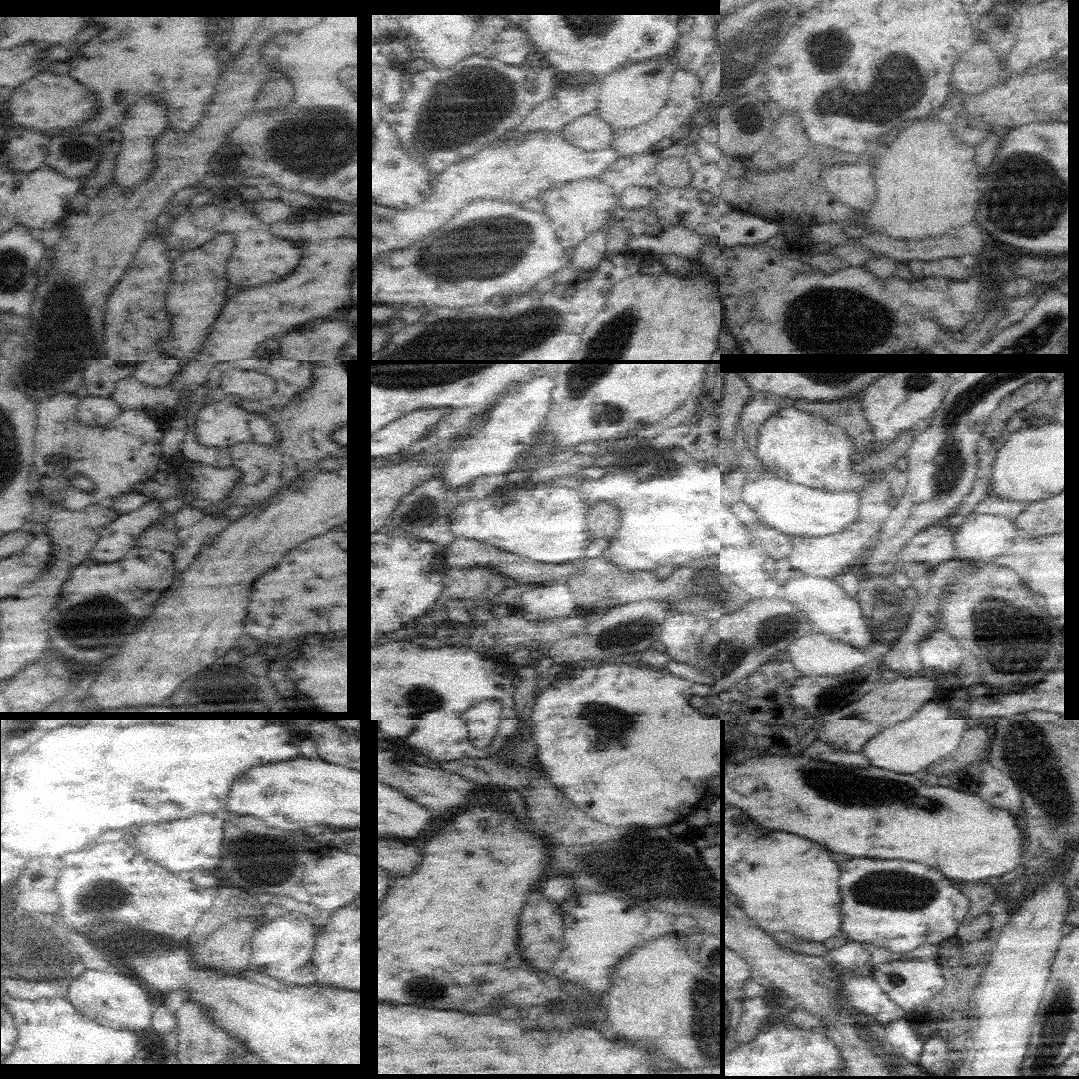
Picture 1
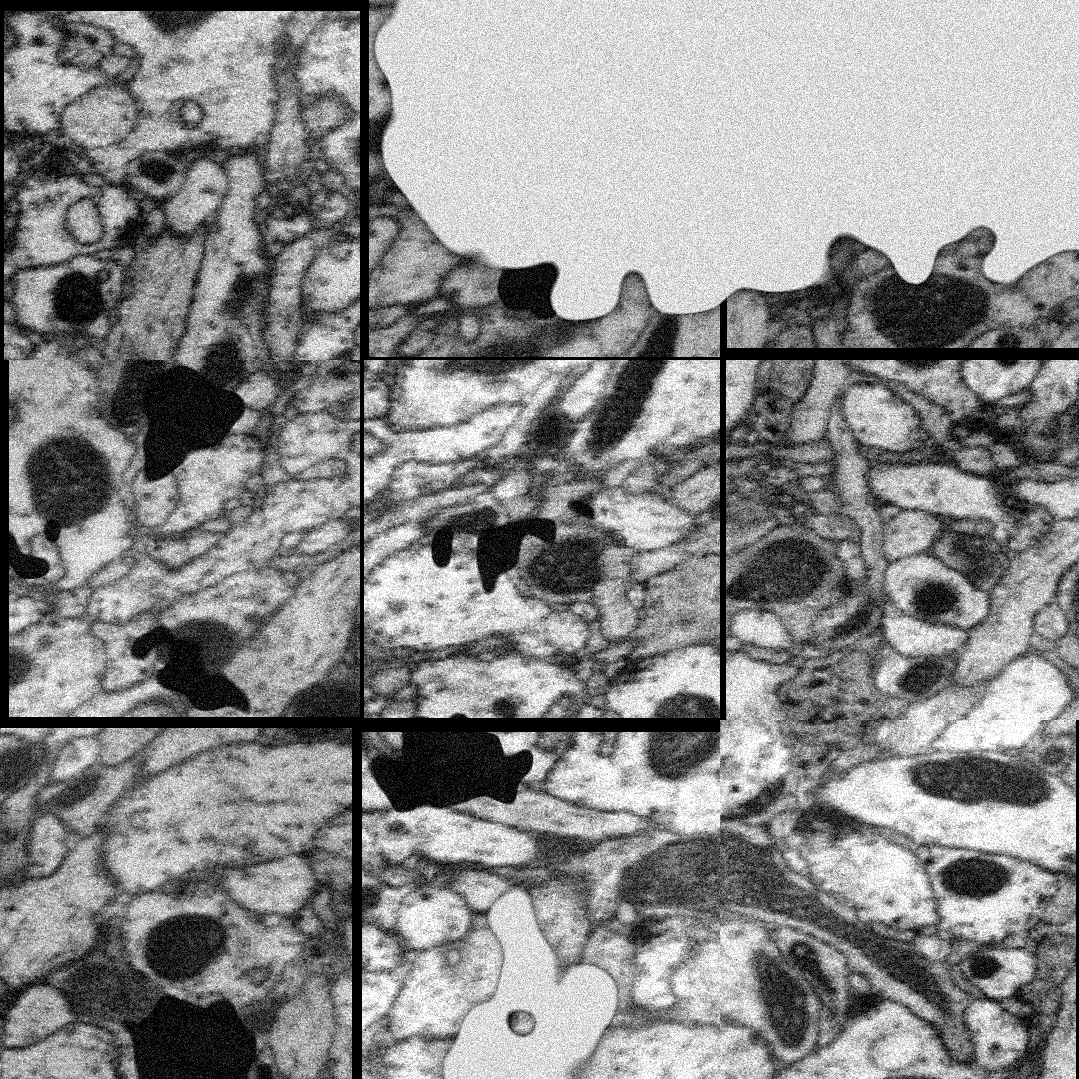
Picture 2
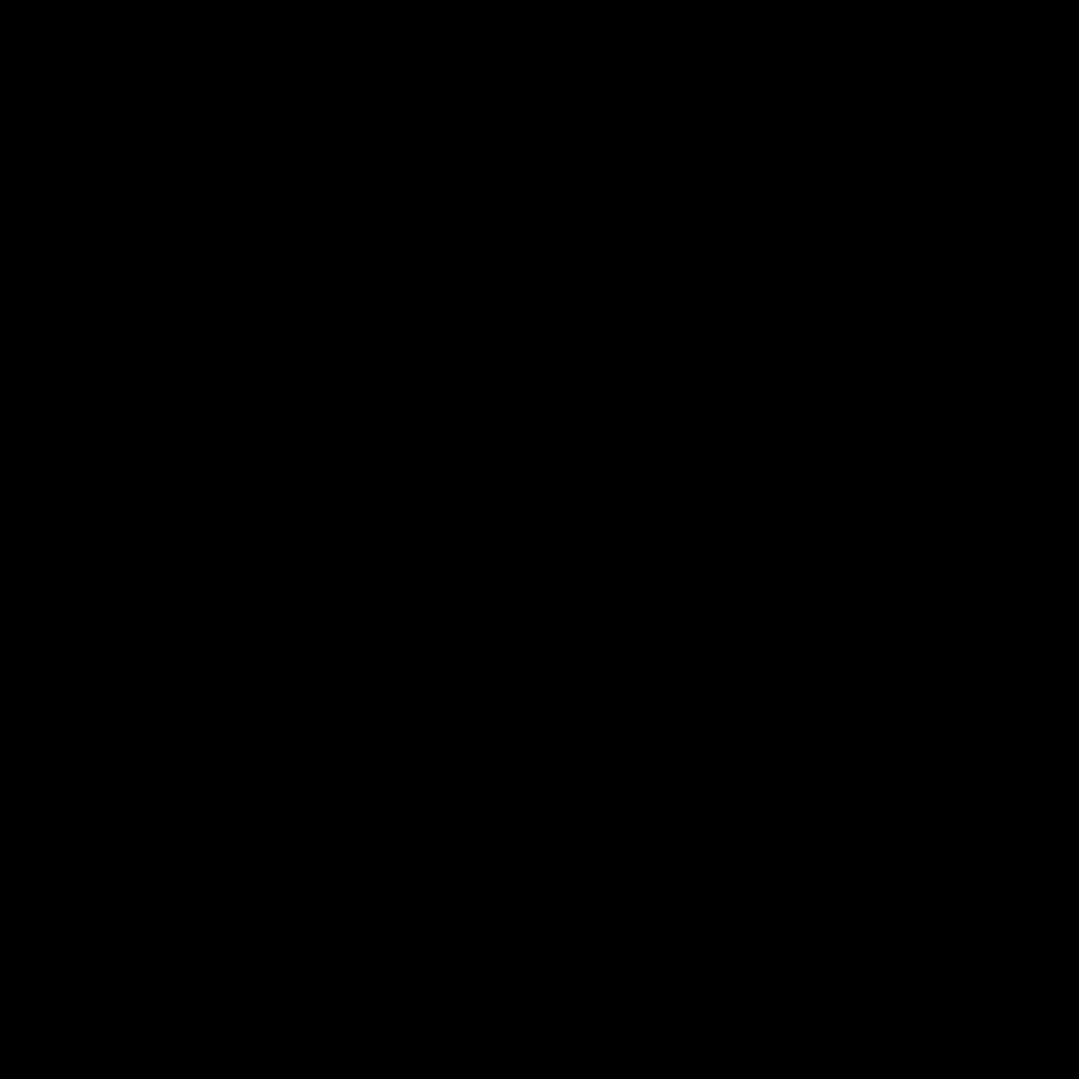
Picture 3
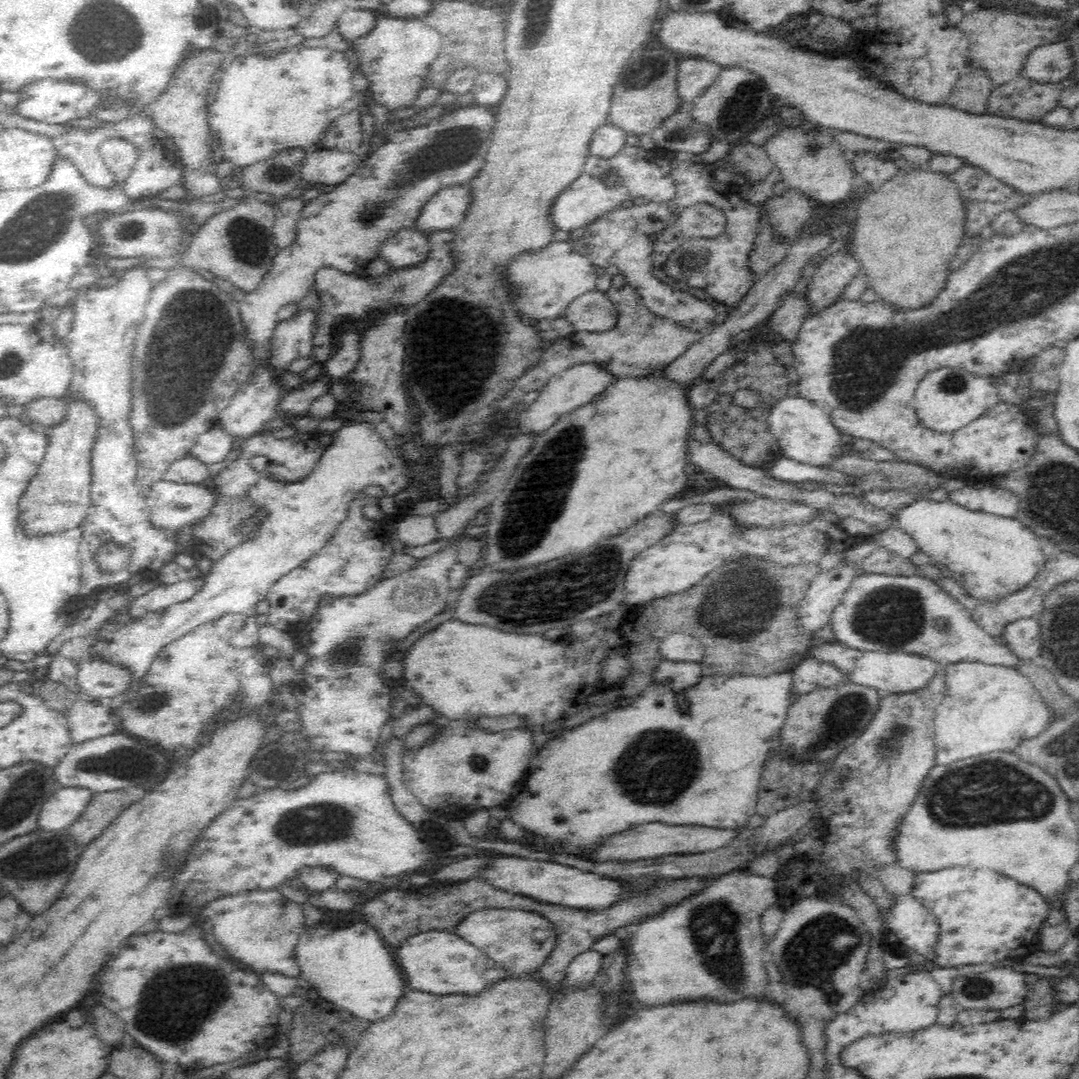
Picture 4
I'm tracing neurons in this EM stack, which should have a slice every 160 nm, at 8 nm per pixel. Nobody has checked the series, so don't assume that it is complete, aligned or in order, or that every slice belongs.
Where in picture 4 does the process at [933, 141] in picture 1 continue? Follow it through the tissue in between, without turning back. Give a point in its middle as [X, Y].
[906, 236]

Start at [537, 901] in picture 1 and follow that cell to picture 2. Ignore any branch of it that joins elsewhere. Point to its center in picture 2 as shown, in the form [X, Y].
[609, 966]

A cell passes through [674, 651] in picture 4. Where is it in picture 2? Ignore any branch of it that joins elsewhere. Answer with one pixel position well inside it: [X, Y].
[764, 628]

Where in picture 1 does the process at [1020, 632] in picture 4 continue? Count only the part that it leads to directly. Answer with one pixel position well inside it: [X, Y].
[939, 649]

